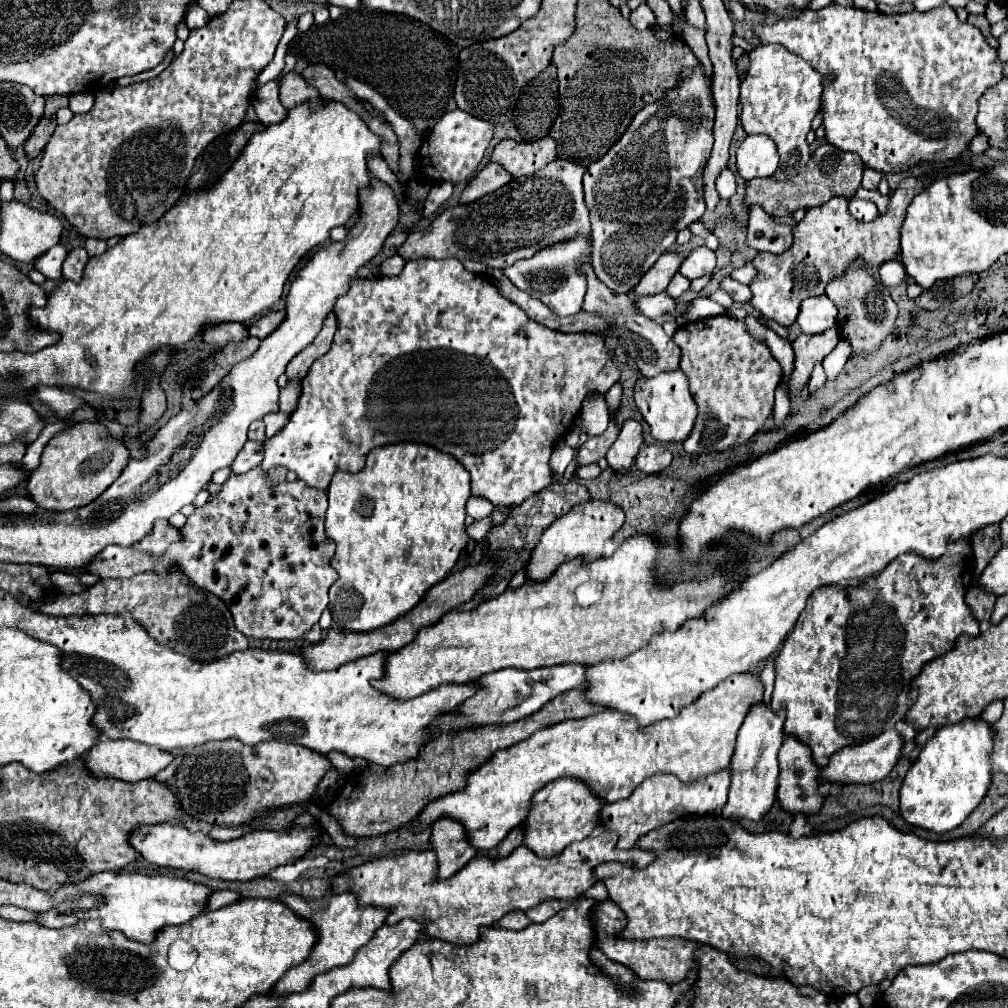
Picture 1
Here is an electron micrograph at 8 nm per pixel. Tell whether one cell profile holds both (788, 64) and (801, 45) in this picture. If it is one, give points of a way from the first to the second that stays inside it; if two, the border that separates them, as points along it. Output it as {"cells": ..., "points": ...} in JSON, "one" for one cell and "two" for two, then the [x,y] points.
{"cells":"two","points":[[761,45],[772,43],[781,45],[786,48],[786,51],[809,63],[810,67],[813,67],[814,71],[821,75],[822,92],[818,111]]}

